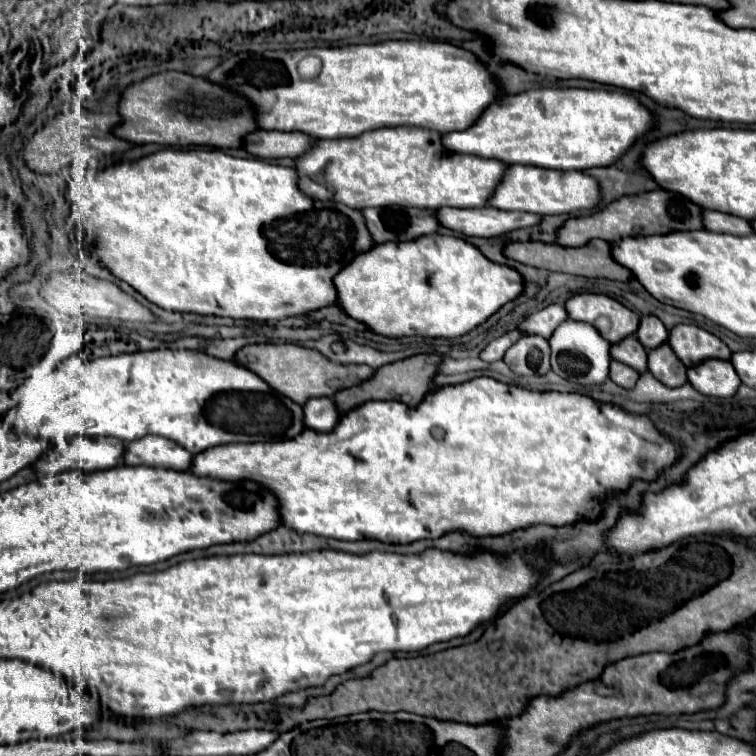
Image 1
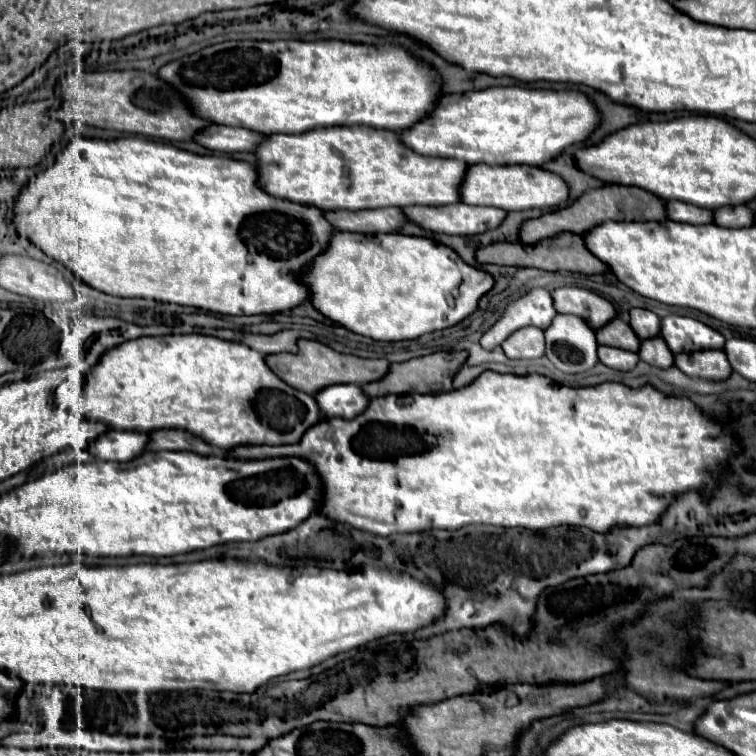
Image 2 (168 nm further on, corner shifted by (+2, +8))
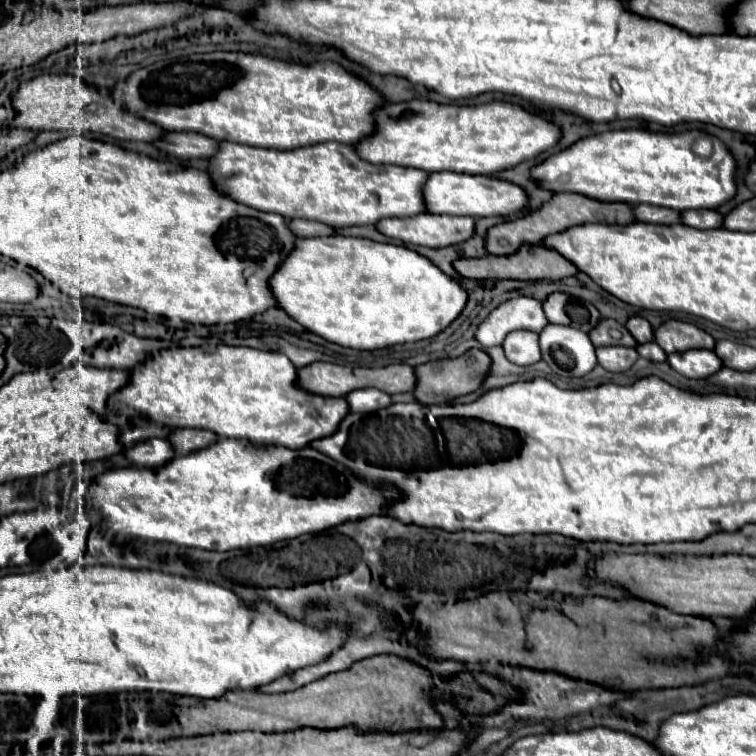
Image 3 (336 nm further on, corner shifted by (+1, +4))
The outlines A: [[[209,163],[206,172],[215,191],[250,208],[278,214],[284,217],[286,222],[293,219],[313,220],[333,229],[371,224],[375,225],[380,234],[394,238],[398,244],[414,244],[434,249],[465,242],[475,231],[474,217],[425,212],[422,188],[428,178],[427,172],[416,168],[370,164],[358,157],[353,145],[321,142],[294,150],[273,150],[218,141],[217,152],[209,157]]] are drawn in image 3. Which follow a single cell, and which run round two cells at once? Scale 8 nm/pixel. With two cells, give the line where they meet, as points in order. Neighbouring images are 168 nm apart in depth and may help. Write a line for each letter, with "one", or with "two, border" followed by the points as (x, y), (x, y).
A: two, border (424, 212), (421, 211), (409, 216), (385, 217), (374, 224)

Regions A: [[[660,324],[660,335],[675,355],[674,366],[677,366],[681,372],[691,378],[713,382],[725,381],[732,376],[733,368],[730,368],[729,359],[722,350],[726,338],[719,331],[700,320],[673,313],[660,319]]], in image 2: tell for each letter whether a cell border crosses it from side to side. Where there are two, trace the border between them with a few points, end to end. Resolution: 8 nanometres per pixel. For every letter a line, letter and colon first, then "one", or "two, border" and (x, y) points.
A: two, border (721, 350), (710, 348), (682, 351), (673, 354)

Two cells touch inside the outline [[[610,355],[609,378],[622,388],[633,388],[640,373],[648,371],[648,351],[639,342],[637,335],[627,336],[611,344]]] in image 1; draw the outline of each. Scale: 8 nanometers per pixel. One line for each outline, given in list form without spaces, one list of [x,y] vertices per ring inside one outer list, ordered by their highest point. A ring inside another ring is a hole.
[[[637,335],[627,336],[620,342],[611,344],[610,355],[612,359],[627,364],[637,372],[648,371],[648,351],[639,342]]]
[[[612,359],[609,367],[609,378],[618,386],[629,389],[633,388],[637,380],[639,380],[640,372],[635,371],[627,364]]]

